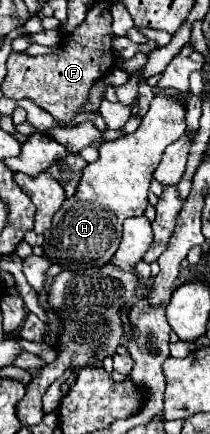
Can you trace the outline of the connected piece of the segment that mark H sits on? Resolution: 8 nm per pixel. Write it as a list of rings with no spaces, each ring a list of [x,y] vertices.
[[[160,93],[154,95],[148,113],[142,117],[140,127],[134,133],[102,143],[98,161],[86,165],[74,197],[64,201],[62,209],[54,215],[52,227],[44,233],[44,255],[52,257],[62,269],[106,265],[120,245],[122,223],[128,217],[144,215],[152,173],[160,163],[164,149],[186,131],[184,117],[184,101]]]

